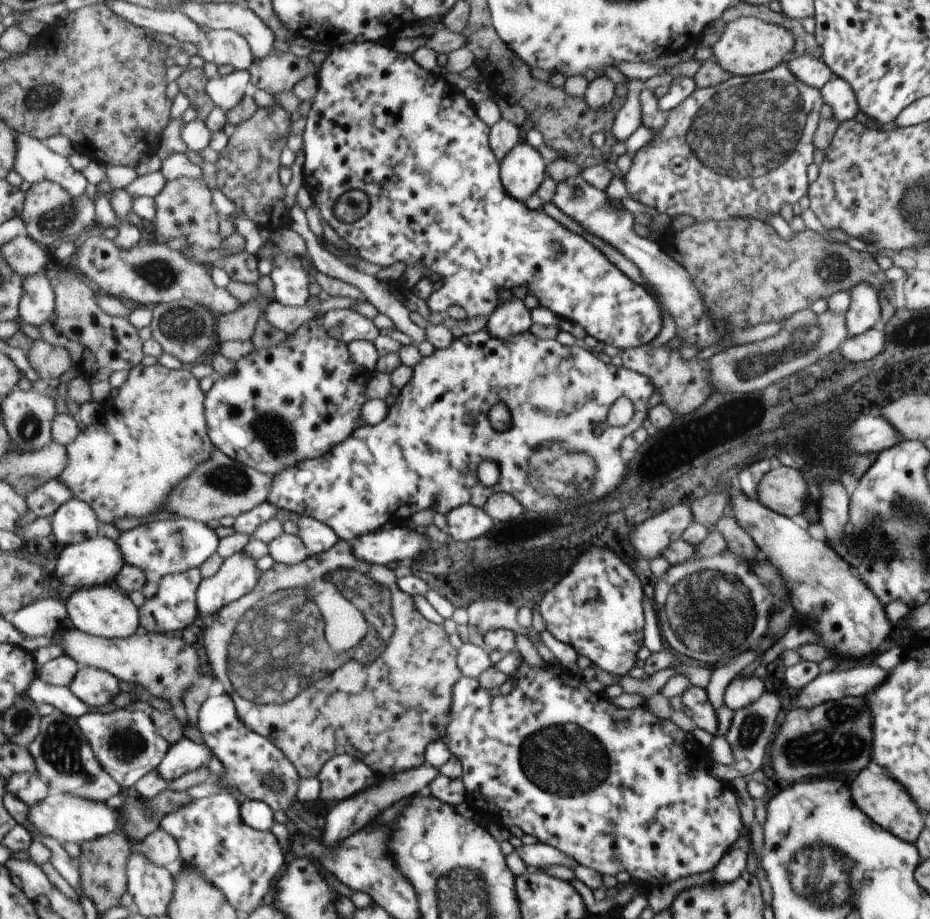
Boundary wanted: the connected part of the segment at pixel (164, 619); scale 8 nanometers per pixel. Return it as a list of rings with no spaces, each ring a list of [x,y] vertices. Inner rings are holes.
[[[199,567],[193,568],[187,573],[176,573],[163,577],[158,584],[158,592],[154,598],[146,599],[139,608],[141,625],[149,633],[165,632],[172,634],[177,630],[185,630],[193,624],[199,616],[198,612],[198,589],[203,583],[203,574]]]

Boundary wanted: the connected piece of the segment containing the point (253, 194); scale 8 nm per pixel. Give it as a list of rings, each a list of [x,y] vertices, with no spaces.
[[[280,105],[259,108],[250,120],[236,126],[236,131],[230,136],[228,145],[219,153],[219,160],[215,163],[218,168],[217,188],[234,202],[242,217],[246,217],[258,227],[270,231],[290,227],[288,221],[289,209],[283,203],[285,184],[279,180],[279,170],[282,167],[281,152],[283,152],[283,148],[287,147],[287,140],[291,135],[291,124],[290,113],[285,108],[281,108]]]

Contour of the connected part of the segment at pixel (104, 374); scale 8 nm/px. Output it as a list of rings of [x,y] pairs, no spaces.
[[[67,264],[62,267],[57,267],[60,273],[57,279],[53,282],[54,292],[56,295],[54,315],[38,326],[41,332],[41,337],[44,342],[57,347],[64,347],[69,350],[74,367],[78,370],[79,374],[89,382],[96,382],[101,380],[109,380],[109,376],[113,372],[120,370],[131,371],[135,366],[138,366],[143,360],[144,356],[144,341],[139,336],[139,329],[137,329],[127,318],[111,317],[106,314],[98,304],[99,290],[91,286],[91,280],[87,280],[85,276],[79,278],[75,272],[71,270],[61,269],[66,268]]]

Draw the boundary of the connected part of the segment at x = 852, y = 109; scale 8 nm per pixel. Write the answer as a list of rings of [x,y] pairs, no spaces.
[[[832,75],[819,92],[825,105],[831,107],[832,117],[839,123],[853,119],[858,113],[853,92],[845,80]]]

